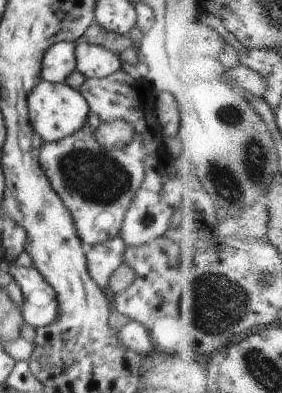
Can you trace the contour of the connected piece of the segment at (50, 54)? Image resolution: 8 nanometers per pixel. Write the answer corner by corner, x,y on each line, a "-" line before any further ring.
62,41
50,47
43,57
41,77
51,83
65,82
76,68
75,42

